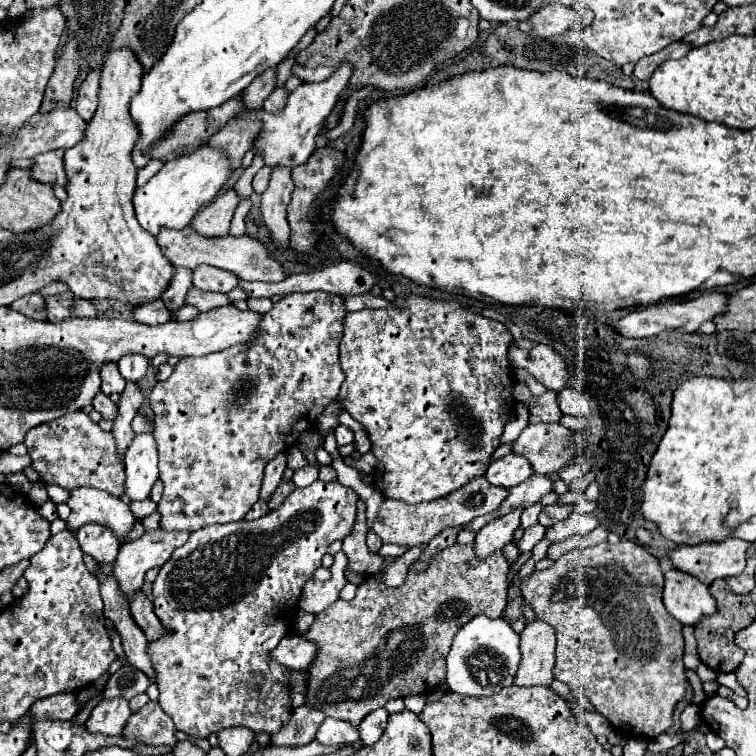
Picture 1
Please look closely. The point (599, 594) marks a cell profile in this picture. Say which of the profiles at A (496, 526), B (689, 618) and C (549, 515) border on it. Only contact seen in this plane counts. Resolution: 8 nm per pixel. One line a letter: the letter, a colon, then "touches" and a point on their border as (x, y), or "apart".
A: apart
B: touches (664, 604)
C: apart

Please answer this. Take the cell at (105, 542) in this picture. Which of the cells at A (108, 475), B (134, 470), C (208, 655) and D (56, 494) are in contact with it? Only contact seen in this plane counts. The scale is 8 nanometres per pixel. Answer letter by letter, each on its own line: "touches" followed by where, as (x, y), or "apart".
A: apart
B: apart
C: touches (116, 555)
D: apart

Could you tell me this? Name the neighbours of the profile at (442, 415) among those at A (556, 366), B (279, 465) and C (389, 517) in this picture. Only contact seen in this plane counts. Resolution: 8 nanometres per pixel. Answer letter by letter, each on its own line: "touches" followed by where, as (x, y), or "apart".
A: touches (508, 359)
B: apart
C: touches (433, 500)

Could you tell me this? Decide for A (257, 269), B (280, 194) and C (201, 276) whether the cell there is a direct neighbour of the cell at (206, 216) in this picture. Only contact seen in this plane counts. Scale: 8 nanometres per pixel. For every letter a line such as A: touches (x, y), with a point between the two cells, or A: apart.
A: touches (206, 236)
B: apart
C: apart

